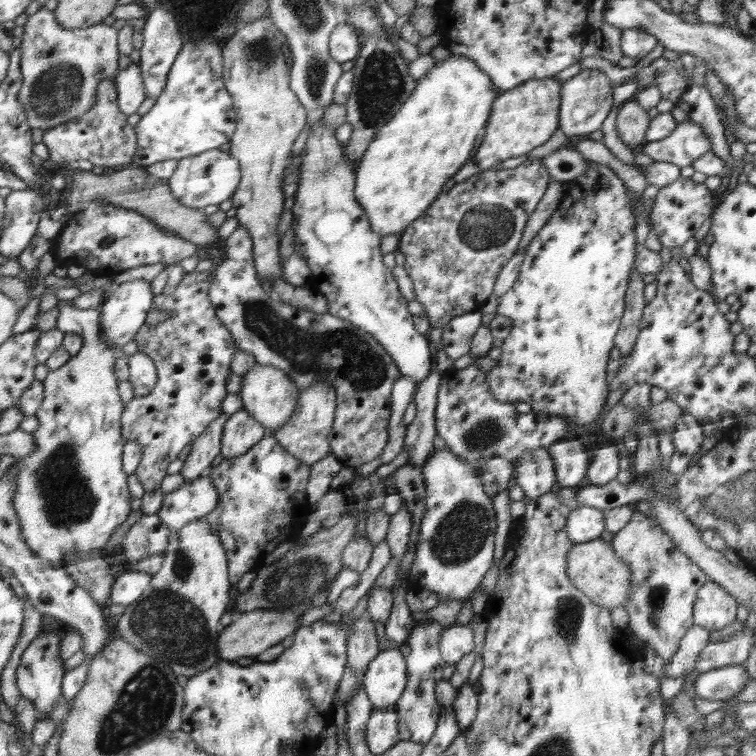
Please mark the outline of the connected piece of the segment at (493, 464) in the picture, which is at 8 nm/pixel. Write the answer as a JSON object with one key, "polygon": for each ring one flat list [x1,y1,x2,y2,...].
{"polygon":[[501,456,490,457,483,465,483,474,486,493,494,498,498,492,509,489,514,482,515,470,513,463]]}

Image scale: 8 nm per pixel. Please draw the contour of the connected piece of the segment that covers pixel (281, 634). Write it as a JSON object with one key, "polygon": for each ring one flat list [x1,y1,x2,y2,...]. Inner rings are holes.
{"polygon":[[251,610,244,612,219,636,219,657,222,661,235,662,238,658,256,657,270,646,281,643,286,636,298,632,302,614,294,610]]}

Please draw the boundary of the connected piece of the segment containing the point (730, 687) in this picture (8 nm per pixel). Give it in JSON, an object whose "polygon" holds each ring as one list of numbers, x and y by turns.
{"polygon":[[742,665,723,666,715,668,705,673,700,673,694,682,694,690,700,701,704,698,708,700,731,700,740,694,740,691,745,687,745,683,751,678,746,674,745,668]]}

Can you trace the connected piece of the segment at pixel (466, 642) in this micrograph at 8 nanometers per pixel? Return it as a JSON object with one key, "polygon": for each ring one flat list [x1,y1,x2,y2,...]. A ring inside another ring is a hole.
{"polygon":[[453,624,443,629,439,640,443,661,456,664,464,656,470,654,474,648,474,633,471,625]]}

